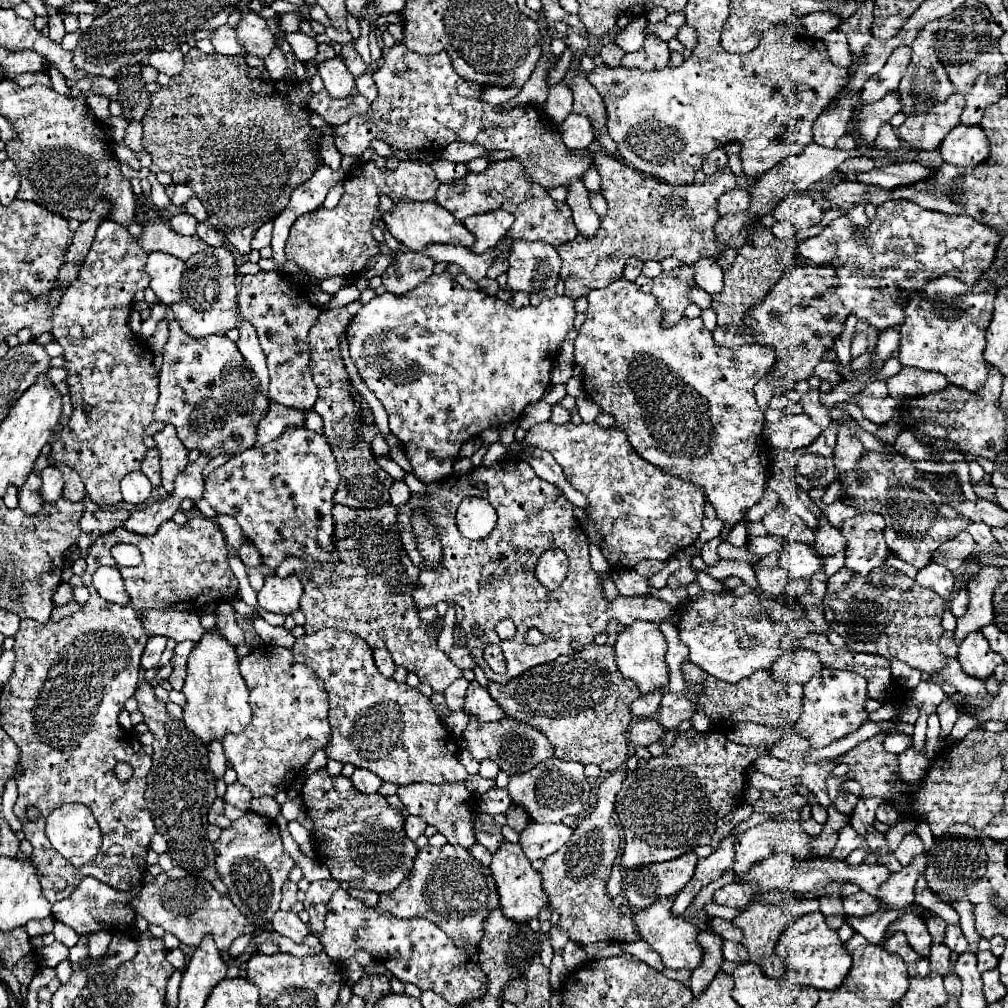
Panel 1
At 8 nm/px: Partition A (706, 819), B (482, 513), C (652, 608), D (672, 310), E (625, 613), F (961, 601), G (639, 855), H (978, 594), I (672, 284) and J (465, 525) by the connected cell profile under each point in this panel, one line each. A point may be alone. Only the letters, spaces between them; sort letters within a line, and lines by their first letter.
A G
B J
C E
D I
F
H

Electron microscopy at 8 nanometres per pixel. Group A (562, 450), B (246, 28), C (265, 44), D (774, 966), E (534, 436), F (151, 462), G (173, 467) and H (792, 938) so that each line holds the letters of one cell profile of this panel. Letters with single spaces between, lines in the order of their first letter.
A E
B C
D
F
G
H

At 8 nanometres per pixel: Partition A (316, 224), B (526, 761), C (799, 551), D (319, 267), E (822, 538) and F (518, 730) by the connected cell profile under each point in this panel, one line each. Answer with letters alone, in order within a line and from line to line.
A D
B F
C
E

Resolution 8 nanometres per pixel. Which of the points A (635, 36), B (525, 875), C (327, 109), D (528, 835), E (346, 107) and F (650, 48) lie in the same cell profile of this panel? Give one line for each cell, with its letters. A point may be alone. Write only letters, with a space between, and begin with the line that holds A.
A
B
C E
D
F

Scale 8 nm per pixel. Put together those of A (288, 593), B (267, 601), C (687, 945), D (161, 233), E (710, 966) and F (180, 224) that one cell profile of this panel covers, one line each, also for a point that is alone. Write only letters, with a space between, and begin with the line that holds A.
A B
C
D
E
F

